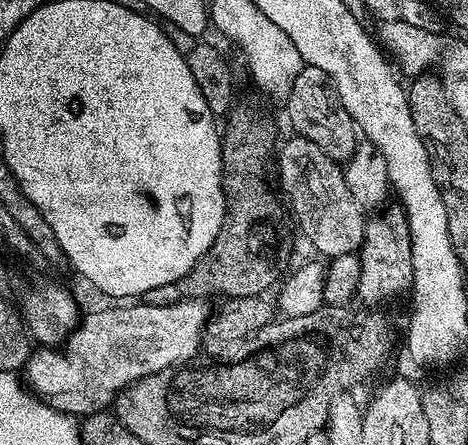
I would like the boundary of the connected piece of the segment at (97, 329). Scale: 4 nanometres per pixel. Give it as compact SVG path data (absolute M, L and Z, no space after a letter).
M183 299L168 307L148 307L141 303L118 303L115 309L98 309L81 318L74 332L66 338L64 347L38 347L31 352L24 366L24 377L29 388L41 400L61 413L81 419L92 413L109 410L119 393L153 373L173 369L189 362L203 344L203 333L211 320L206 301Z

